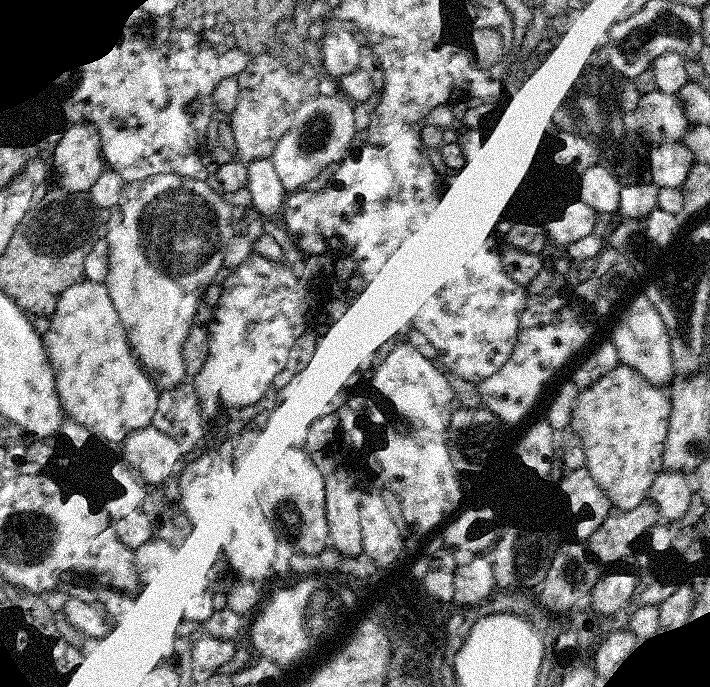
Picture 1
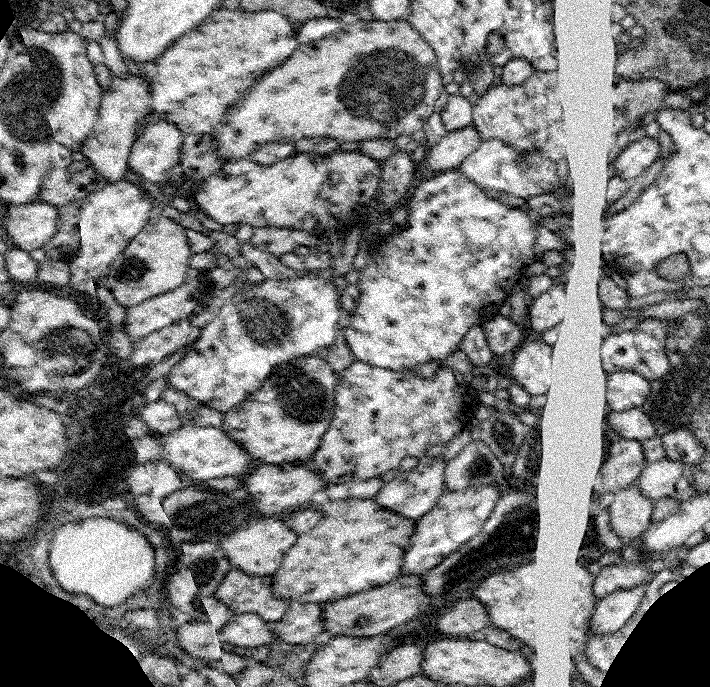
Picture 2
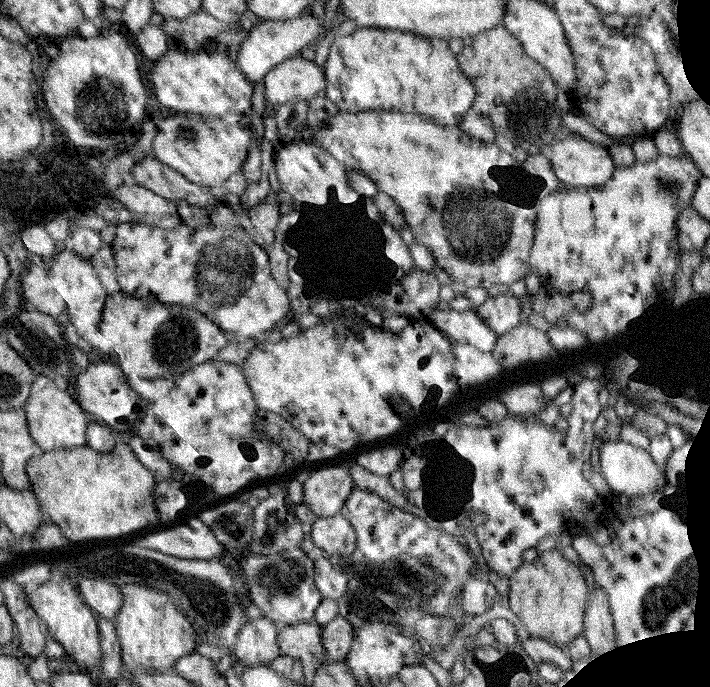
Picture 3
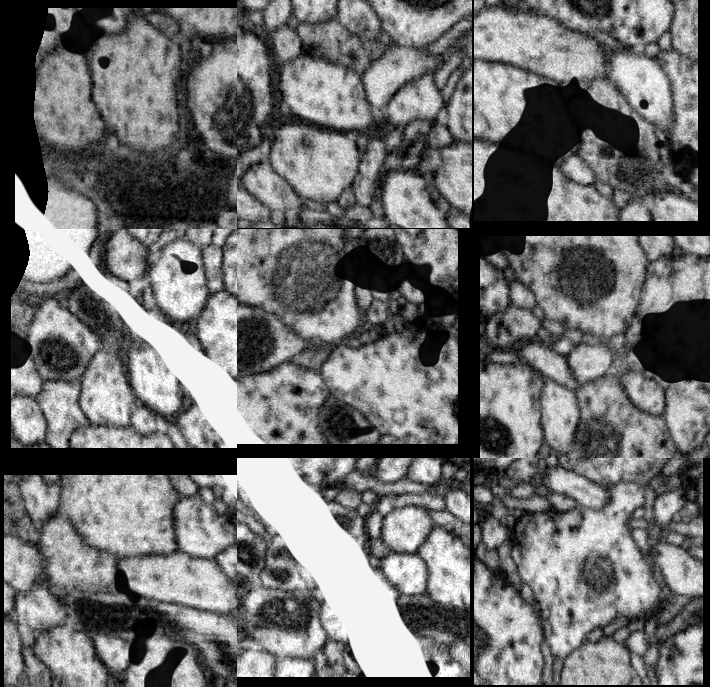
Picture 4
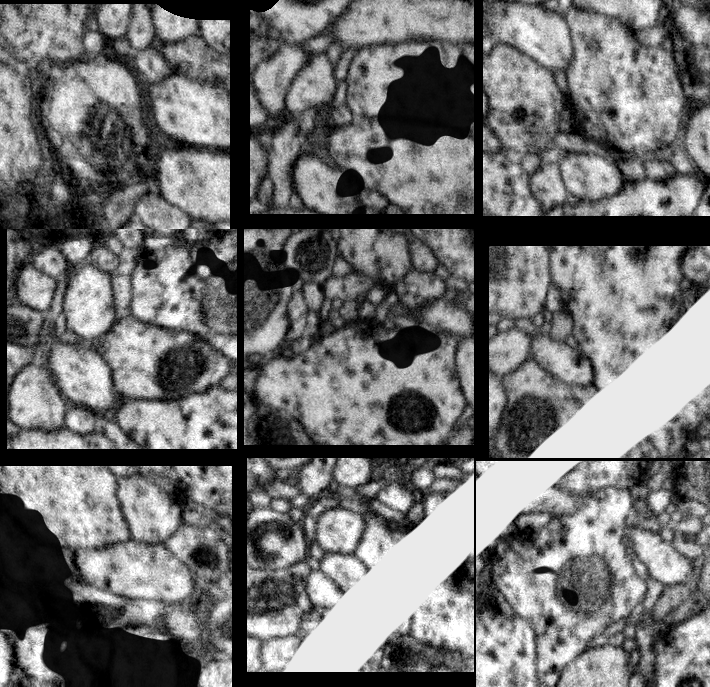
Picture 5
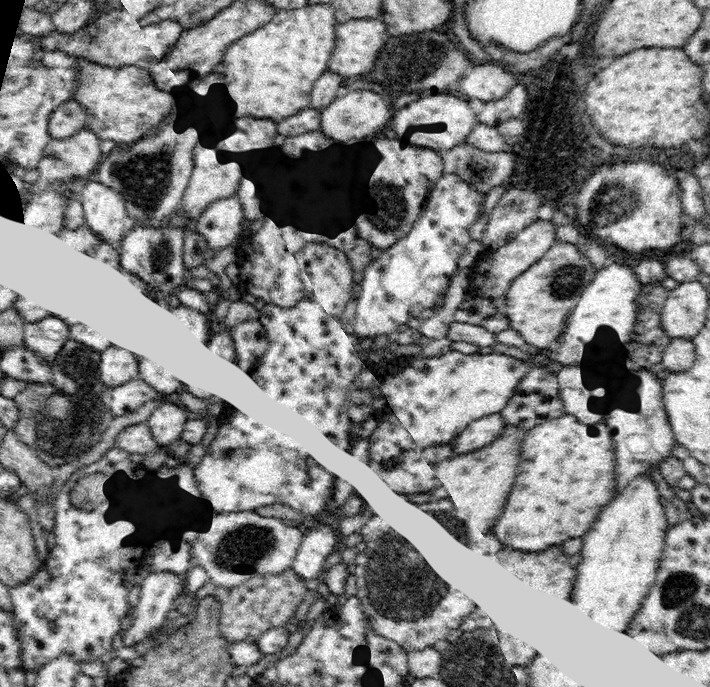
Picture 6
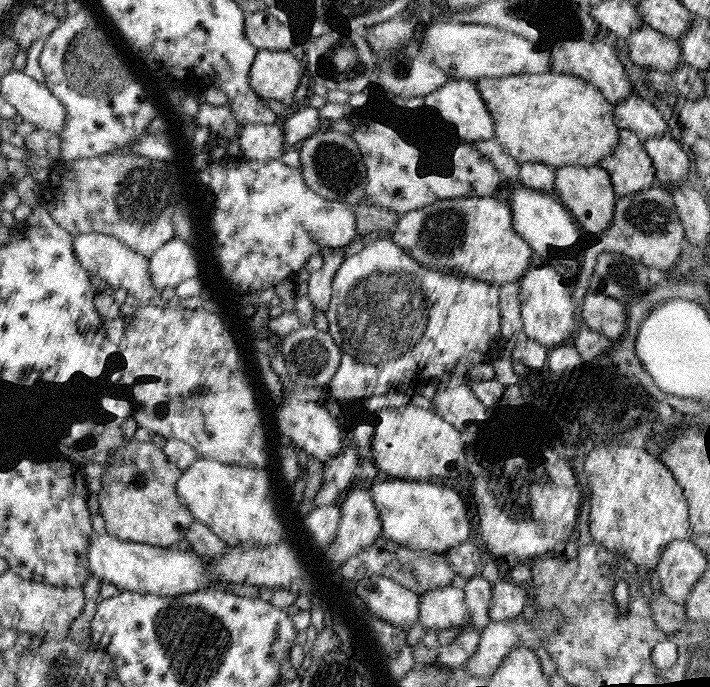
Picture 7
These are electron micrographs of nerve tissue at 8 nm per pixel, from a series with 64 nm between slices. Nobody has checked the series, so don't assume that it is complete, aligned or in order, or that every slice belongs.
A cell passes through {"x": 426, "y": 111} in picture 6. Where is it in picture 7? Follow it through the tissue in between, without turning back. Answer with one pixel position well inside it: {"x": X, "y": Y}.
{"x": 546, "y": 315}

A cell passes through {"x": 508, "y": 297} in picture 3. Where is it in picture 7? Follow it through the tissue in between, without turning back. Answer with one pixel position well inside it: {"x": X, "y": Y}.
{"x": 172, "y": 262}

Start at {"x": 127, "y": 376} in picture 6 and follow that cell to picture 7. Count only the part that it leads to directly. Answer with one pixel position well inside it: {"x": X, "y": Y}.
{"x": 266, "y": 33}

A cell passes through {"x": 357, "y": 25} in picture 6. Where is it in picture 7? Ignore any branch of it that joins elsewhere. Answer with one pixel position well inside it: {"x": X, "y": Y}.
{"x": 585, "y": 192}

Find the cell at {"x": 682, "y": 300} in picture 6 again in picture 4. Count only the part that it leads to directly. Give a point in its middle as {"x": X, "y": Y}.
{"x": 315, "y": 0}

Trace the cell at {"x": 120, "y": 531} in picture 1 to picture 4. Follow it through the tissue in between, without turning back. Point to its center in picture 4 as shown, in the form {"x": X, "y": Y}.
{"x": 355, "y": 12}

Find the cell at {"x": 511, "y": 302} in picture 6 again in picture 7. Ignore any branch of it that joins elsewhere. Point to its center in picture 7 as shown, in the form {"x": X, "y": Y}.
{"x": 407, "y": 441}

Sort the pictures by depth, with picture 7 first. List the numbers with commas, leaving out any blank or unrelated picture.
7, 5, 4, 3, 2, 1, 6

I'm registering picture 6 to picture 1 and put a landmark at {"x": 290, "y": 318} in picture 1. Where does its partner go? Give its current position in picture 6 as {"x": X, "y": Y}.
{"x": 418, "y": 380}

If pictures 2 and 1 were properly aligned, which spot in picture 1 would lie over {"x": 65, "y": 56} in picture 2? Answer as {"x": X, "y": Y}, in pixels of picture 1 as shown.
{"x": 25, "y": 495}

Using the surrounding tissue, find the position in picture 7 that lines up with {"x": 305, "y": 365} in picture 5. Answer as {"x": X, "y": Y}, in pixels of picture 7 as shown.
{"x": 306, "y": 244}

